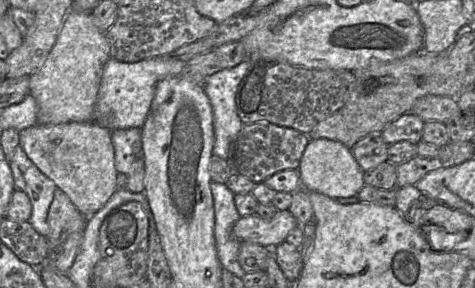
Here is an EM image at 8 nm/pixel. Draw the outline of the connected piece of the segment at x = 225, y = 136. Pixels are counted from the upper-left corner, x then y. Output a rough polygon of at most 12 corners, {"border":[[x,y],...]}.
{"border":[[248,68],[206,77],[202,84],[213,111],[212,153],[226,161],[244,126],[236,93]]}

